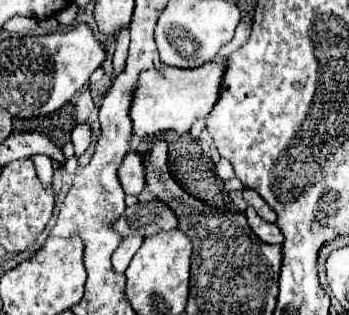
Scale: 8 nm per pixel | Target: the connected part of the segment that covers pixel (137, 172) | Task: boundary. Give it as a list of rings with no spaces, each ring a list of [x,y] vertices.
[[[129,152],[119,166],[119,182],[125,190],[125,194],[137,196],[145,188],[145,178],[143,178],[143,162],[137,152]]]

